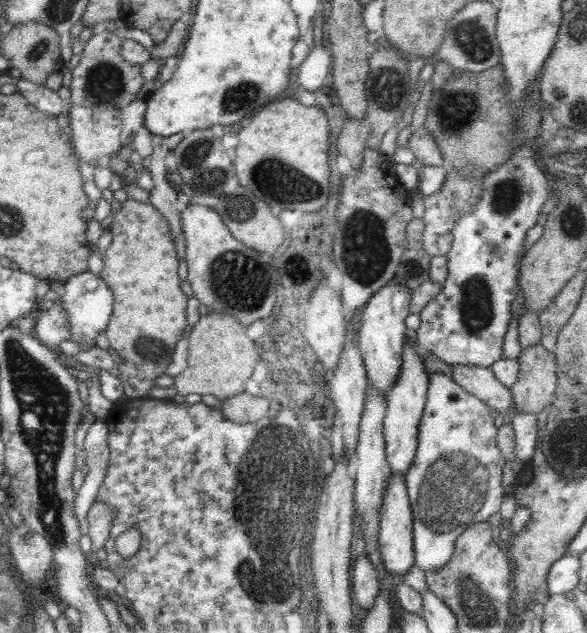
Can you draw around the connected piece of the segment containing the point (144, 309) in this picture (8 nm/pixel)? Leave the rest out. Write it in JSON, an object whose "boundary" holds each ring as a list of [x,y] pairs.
{"boundary":[[[129,198],[122,201],[121,207],[113,215],[109,230],[112,234],[112,243],[105,251],[103,270],[99,276],[113,290],[115,306],[110,322],[105,327],[105,333],[116,357],[120,371],[118,378],[123,384],[124,394],[130,398],[145,397],[149,396],[151,388],[156,385],[156,378],[165,374],[171,362],[173,346],[181,338],[185,326],[188,326],[185,316],[187,296],[179,288],[181,278],[177,276],[177,251],[169,223],[151,203],[137,202]]]}

